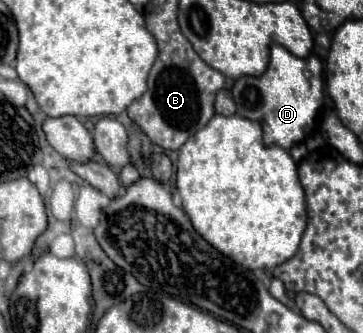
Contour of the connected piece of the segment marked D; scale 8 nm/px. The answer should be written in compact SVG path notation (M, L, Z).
M273 44L271 46L271 62L269 62L265 74L259 78L239 78L235 82L235 86L231 88L231 94L237 104L237 114L247 120L255 120L263 126L265 146L281 146L285 150L291 150L295 144L301 144L315 128L317 112L323 104L323 66L315 54L307 56L307 58L297 58L283 46Z

